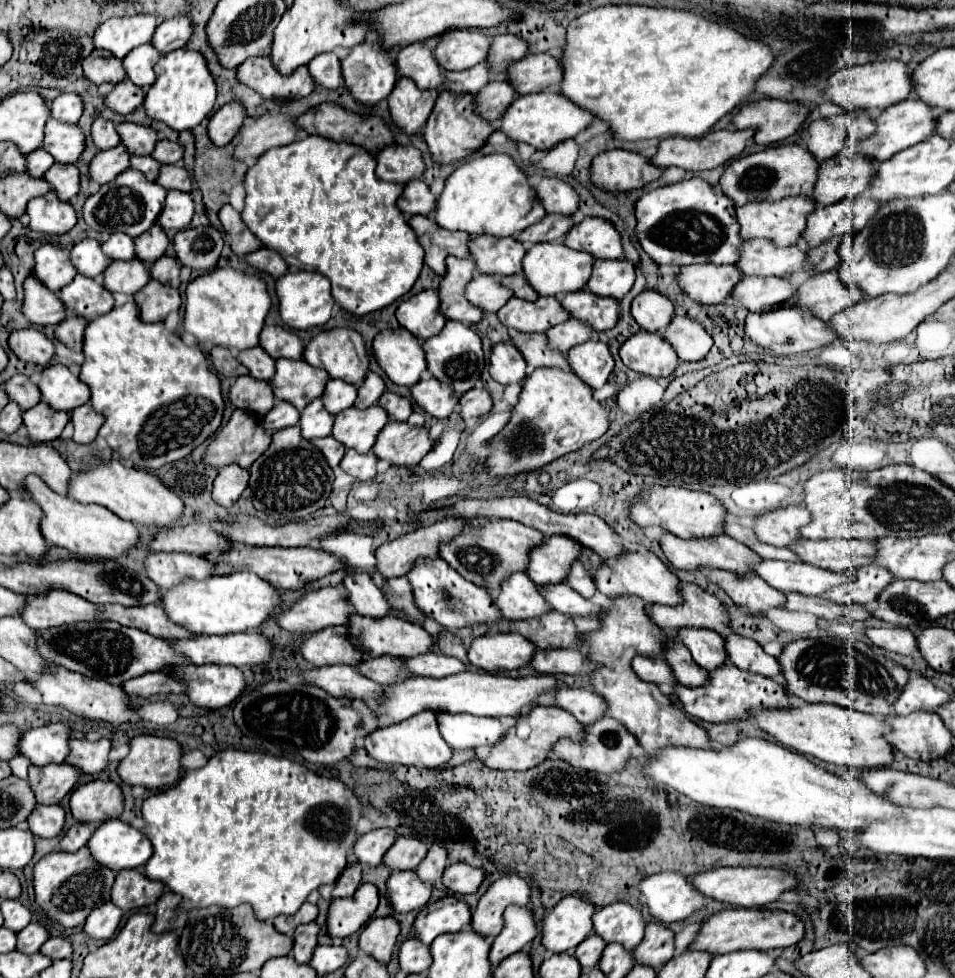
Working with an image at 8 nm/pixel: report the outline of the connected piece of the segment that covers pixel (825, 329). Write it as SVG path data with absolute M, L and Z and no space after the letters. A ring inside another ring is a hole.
M781 306L761 314L751 312L747 316L745 332L755 344L773 350L779 356L793 356L793 354L801 354L803 350L809 352L821 346L829 346L837 338L837 332L827 322L819 320L817 316L813 316L811 310L801 306Z

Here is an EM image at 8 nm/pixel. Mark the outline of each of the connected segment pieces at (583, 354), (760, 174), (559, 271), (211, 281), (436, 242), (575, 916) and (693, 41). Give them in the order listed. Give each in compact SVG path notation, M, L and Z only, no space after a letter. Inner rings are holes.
M589 340L573 346L567 352L567 358L569 358L571 370L581 380L585 380L585 384L589 384L593 390L601 388L609 380L609 374L613 372L613 366L615 366L609 346L601 340Z
M783 144L735 160L723 172L719 186L735 202L735 206L743 206L747 202L757 202L757 200L773 202L785 196L801 196L801 194L807 196L817 182L817 172L819 172L819 162L805 146Z
M539 242L527 250L523 258L523 274L541 296L559 296L585 288L591 278L593 262L595 258L589 252L573 250L563 242Z
M229 266L213 268L189 282L185 294L185 330L191 332L197 342L227 346L237 352L259 344L259 334L263 330L265 316L271 308L267 284L259 274L235 270Z
M411 216L409 224L413 226L419 244L425 248L425 264L439 276L445 276L447 256L471 258L469 240L471 236L465 232L449 232L441 228L435 220L427 216Z
M565 896L543 920L543 946L549 952L567 952L577 948L593 934L595 906L579 896Z
M607 4L575 18L567 28L561 92L597 118L609 122L615 138L701 138L725 114L749 102L757 80L775 64L769 44L747 38L727 26L685 8Z

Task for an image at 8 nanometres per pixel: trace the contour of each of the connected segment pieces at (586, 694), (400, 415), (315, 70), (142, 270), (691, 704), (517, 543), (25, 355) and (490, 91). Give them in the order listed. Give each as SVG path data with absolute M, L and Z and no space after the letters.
M561 688L555 692L555 706L571 712L581 724L591 724L603 718L605 702L585 688Z
M385 392L379 400L379 404L387 410L387 414L391 418L397 418L397 420L407 420L413 412L413 404L411 400L407 400L405 396L399 396L399 394L393 394L393 392Z
M333 52L321 54L315 60L311 60L309 62L309 72L311 72L311 76L315 78L317 84L321 84L329 90L335 90L335 88L345 84L343 72L341 72L341 62Z
M133 258L127 262L115 260L109 264L109 268L105 270L103 276L105 276L103 286L109 292L125 292L125 294L135 294L151 278L149 266L139 258Z
M723 662L715 670L707 672L707 682L703 686L681 686L675 684L675 696L681 700L687 714L693 718L705 720L705 722L729 722L747 718L753 708L785 708L787 706L787 694L783 686L771 678L743 672L731 662Z
M487 520L481 526L469 526L461 530L459 536L455 536L451 542L445 542L439 546L439 556L457 570L465 580L487 588L489 592L497 592L497 584L519 570L525 570L527 566L527 552L543 540L543 534L537 532L531 526L525 526L517 520Z
M37 328L13 330L9 336L9 348L17 354L19 360L41 366L49 364L55 354L55 344Z
M499 80L487 84L477 94L477 112L491 120L491 124L499 124L499 118L505 114L505 110L511 106L511 102L517 98L517 90L509 80Z

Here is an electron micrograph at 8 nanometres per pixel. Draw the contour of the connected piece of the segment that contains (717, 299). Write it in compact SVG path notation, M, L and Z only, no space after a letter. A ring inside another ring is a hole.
M697 264L683 266L679 274L679 286L693 300L701 304L723 304L733 296L735 286L743 278L743 272L737 264Z

